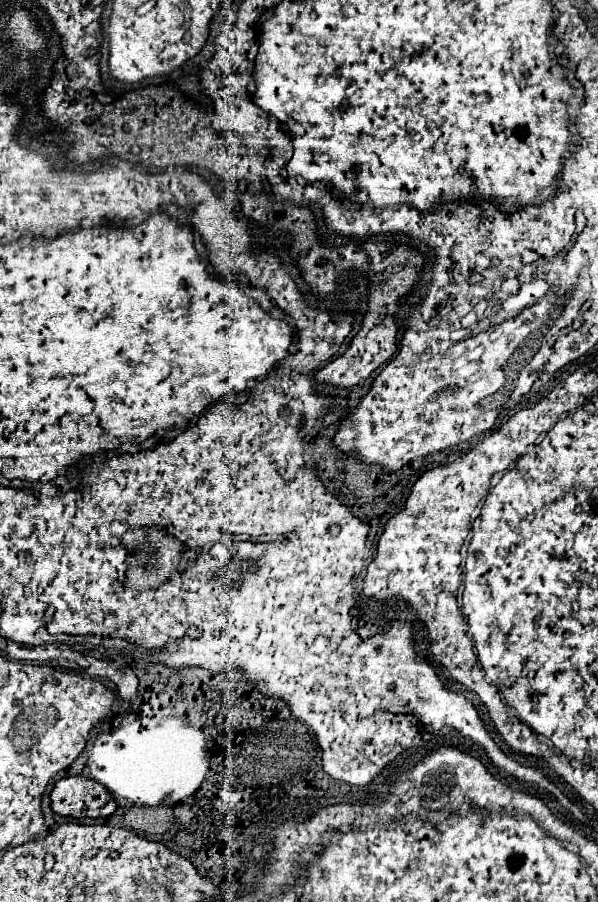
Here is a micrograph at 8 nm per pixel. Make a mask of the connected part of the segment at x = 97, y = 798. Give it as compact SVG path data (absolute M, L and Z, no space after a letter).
M83 775L59 779L51 791L51 809L65 817L109 817L117 803L103 785Z

